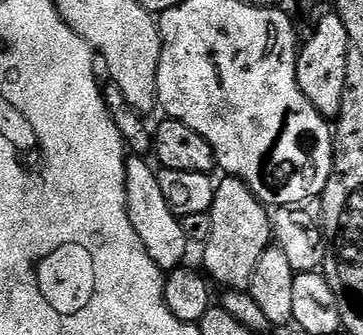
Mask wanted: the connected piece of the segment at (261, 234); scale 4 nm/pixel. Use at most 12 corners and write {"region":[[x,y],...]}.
{"region":[[236,176],[215,184],[203,272],[248,289],[271,212]]}

